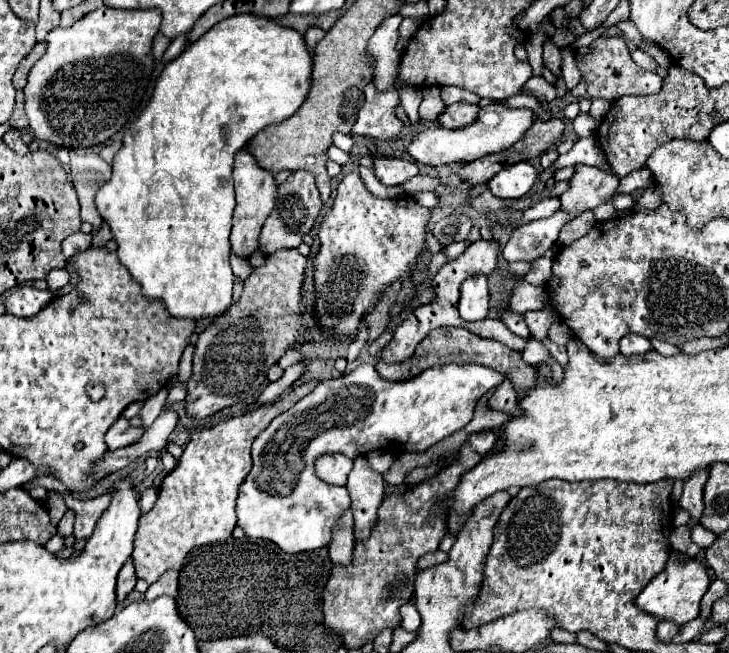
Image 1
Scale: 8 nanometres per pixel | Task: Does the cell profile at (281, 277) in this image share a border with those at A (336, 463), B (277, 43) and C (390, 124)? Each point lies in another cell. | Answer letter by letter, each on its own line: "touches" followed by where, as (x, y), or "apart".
A: apart
B: touches (224, 312)
C: apart

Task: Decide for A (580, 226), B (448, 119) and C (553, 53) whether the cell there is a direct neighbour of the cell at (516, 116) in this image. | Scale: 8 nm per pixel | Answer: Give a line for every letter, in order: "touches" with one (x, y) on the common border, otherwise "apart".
A: apart
B: touches (458, 127)
C: apart

